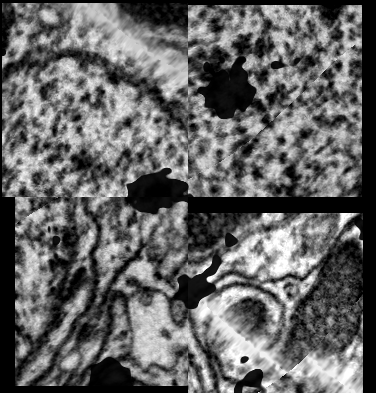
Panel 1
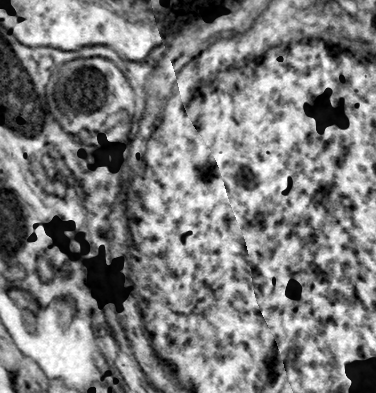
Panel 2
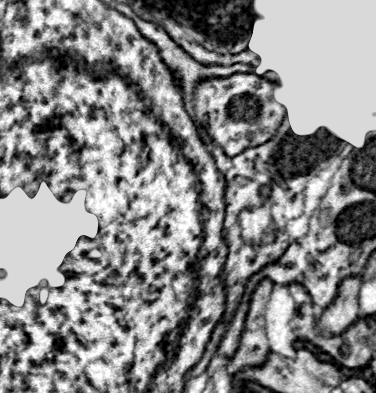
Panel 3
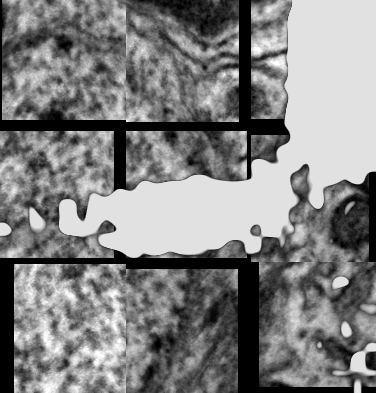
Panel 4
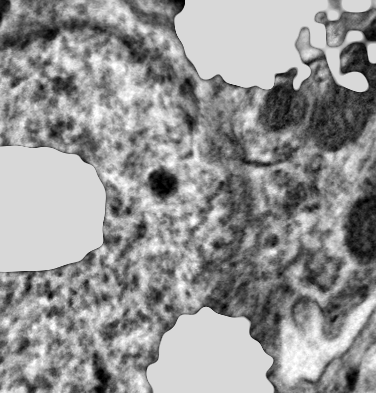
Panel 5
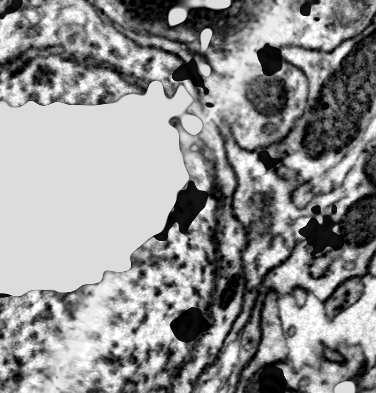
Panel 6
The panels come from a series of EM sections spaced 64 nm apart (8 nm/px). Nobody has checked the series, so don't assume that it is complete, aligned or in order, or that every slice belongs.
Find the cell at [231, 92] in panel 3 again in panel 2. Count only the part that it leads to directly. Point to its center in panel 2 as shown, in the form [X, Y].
[88, 98]

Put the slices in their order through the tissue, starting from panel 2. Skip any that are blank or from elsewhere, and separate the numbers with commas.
2, 5, 1, 6, 4, 3

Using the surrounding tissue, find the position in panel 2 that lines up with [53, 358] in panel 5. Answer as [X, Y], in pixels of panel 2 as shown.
[330, 366]

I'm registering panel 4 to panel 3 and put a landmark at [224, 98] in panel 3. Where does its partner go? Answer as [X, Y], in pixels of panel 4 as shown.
[214, 94]

